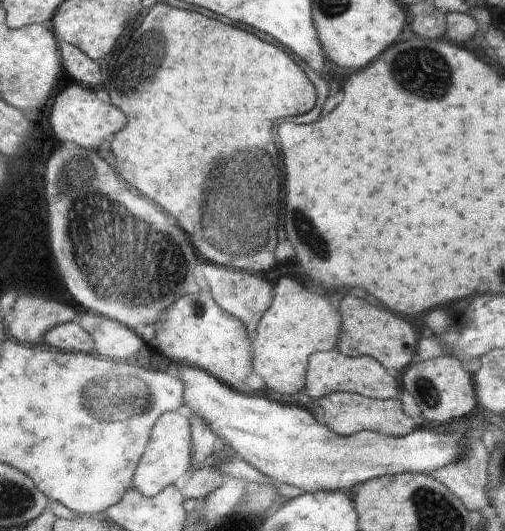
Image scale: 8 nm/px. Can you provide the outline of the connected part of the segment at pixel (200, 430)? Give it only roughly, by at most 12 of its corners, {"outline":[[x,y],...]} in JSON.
{"outline":[[182,405],[192,425],[194,461],[198,469],[212,455],[218,438],[198,413]]}

